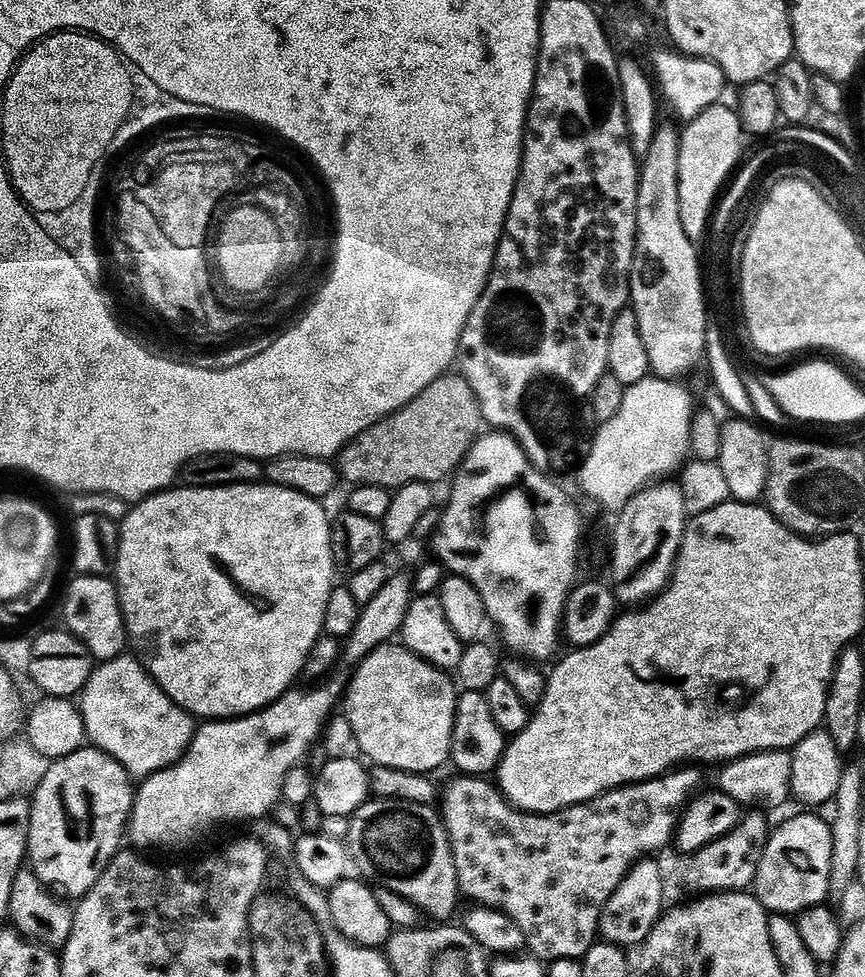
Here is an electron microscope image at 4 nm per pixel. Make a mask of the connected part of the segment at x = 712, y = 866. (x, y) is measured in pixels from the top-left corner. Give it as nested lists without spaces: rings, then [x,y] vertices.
[[[752,810],[743,817],[736,828],[720,840],[710,842],[701,852],[695,853],[684,872],[684,884],[692,894],[715,894],[718,892],[743,892],[751,889],[756,882],[758,862],[766,850],[770,835],[770,823],[763,811]]]

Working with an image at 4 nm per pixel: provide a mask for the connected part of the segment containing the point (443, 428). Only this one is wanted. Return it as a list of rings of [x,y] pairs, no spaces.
[[[445,374],[430,382],[405,408],[355,436],[340,452],[338,471],[352,486],[373,484],[393,490],[407,484],[436,486],[464,463],[472,443],[481,435],[480,424],[480,403],[470,382],[459,374]]]

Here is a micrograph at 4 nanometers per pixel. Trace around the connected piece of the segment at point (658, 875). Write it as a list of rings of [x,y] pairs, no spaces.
[[[641,858],[629,868],[626,878],[614,890],[600,915],[599,935],[607,943],[625,950],[636,950],[652,933],[656,923],[666,911],[664,904],[664,872],[656,858]]]

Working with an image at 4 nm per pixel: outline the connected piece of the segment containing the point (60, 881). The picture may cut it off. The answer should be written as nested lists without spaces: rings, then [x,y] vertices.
[[[79,748],[66,758],[51,761],[43,769],[40,784],[30,796],[32,813],[27,863],[49,892],[76,902],[94,887],[98,878],[102,878],[108,869],[108,864],[121,851],[123,844],[120,843],[125,843],[126,829],[132,818],[133,799],[133,777],[101,748]]]

